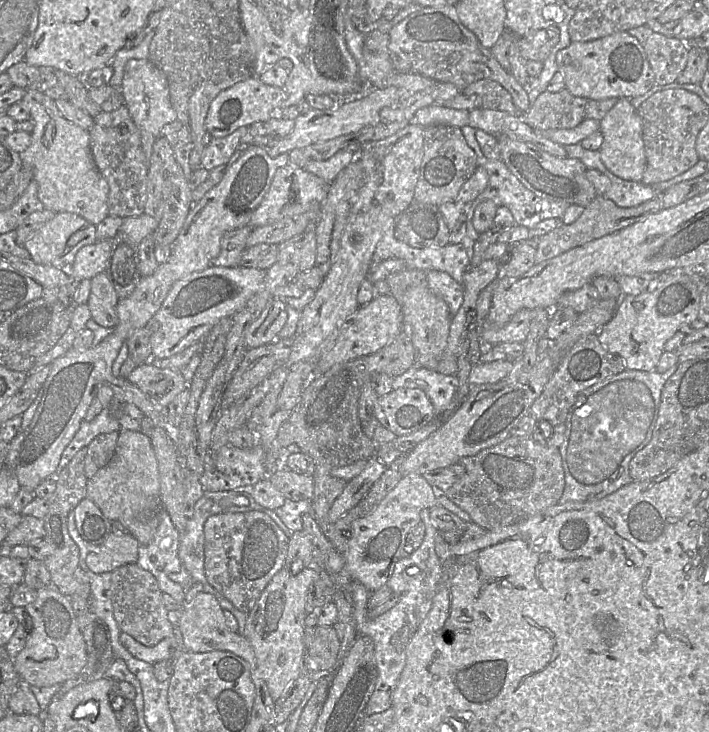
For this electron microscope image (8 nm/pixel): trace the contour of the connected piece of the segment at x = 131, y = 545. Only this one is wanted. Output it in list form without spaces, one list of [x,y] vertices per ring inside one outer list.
[[[127,531],[111,532],[106,540],[98,545],[98,550],[88,553],[86,563],[97,574],[112,572],[120,566],[136,563],[139,542]]]

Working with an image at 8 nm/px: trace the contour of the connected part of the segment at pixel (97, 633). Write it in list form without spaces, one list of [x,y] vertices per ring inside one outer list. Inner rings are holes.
[[[97,617],[89,624],[82,631],[82,636],[86,643],[87,662],[76,676],[61,685],[53,698],[61,698],[76,686],[105,677],[115,659],[108,627],[101,618]]]

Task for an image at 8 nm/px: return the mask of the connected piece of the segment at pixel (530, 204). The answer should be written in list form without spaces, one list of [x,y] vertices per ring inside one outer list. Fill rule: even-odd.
[[[488,159],[481,165],[485,168],[485,170],[487,171],[489,175],[489,181],[488,181],[487,187],[474,201],[465,204],[465,209],[464,209],[464,213],[467,216],[467,234],[461,243],[464,245],[467,251],[467,254],[470,258],[470,264],[471,264],[471,259],[473,256],[473,249],[474,249],[475,243],[478,241],[479,236],[481,235],[481,233],[479,233],[474,227],[473,217],[474,217],[476,208],[483,201],[493,200],[498,206],[504,205],[505,207],[509,208],[509,210],[511,211],[514,217],[515,223],[517,225],[526,226],[529,229],[534,228],[539,222],[545,219],[550,219],[550,218],[562,219],[566,209],[571,205],[570,203],[567,203],[564,201],[547,199],[547,198],[537,195],[536,193],[528,189],[525,185],[523,185],[523,183],[508,169],[506,164],[501,159],[498,159],[498,160]]]

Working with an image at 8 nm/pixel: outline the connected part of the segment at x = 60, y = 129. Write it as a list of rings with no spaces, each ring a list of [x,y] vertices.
[[[26,89],[22,99],[34,122],[31,144],[21,152],[23,164],[31,168],[38,183],[38,197],[55,213],[75,213],[93,225],[108,216],[109,185],[97,168],[90,148],[90,132],[65,119],[55,100],[44,92]]]

